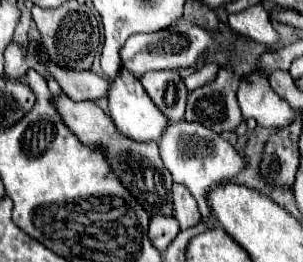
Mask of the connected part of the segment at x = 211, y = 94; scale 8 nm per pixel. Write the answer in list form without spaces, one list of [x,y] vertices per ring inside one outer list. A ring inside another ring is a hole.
[[[221,67],[211,83],[189,93],[185,121],[197,121],[215,133],[235,131],[243,121],[235,97],[239,83],[241,77],[235,71]]]

